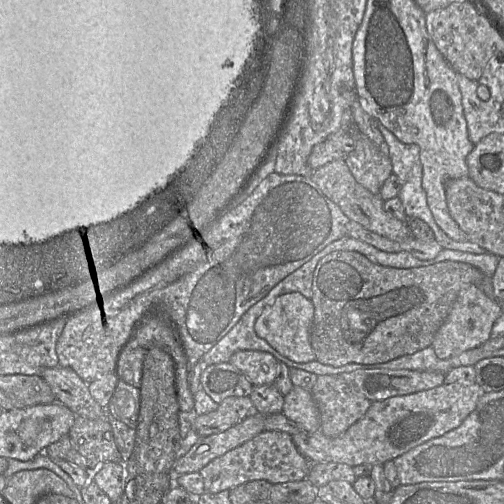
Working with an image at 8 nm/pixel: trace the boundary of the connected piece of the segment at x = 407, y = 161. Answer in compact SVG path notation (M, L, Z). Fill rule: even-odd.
M376 121L376 125L388 145L393 174L395 174L399 178L401 183L401 190L398 197L402 202L407 218L418 218L424 221L434 233L434 239L444 249L468 252L473 254L488 253L484 248L471 241L458 242L451 239L443 232L443 230L435 222L435 219L427 203L426 193L422 186L423 168L420 161L419 147L416 144L406 144L399 141L392 132L390 132L385 126L381 124L380 121Z

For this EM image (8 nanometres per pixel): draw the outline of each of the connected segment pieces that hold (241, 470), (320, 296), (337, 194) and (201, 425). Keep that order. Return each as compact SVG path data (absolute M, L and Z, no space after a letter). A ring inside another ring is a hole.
M265 430L242 445L215 458L199 473L204 481L205 492L217 494L241 484L264 480L272 485L301 481L307 478L311 463L302 456L286 432Z
M337 250L324 256L317 264L312 284L311 301L314 306L314 318L310 328L310 343L315 353L316 361L324 365L340 367L347 364L382 364L390 360L414 354L426 347L431 346L433 338L439 327L447 317L453 303L459 293L469 285L479 287L480 283L486 277L478 268L463 262L442 261L428 266L419 266L414 268L393 268L379 265L372 262L365 255L357 251Z
M343 159L334 160L313 171L310 179L320 190L352 221L364 228L393 241L402 241L411 236L405 221L398 220L383 209L383 200L379 195L372 194L353 177Z
M229 397L212 412L197 415L192 422L191 430L199 437L221 433L238 424L254 412L251 399L248 397Z

